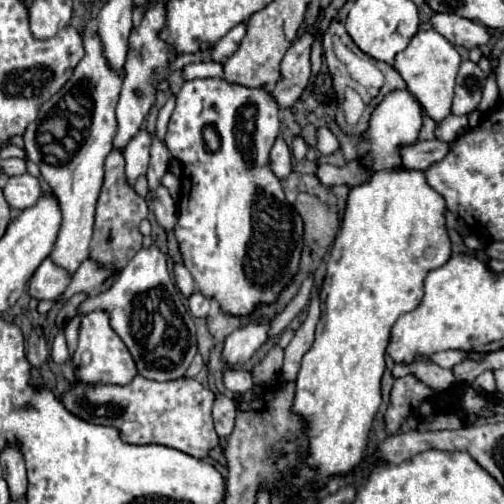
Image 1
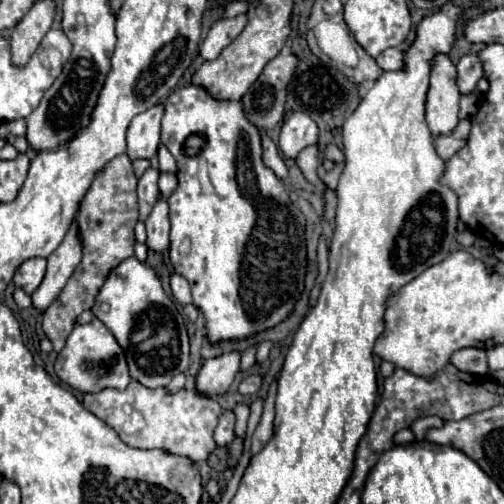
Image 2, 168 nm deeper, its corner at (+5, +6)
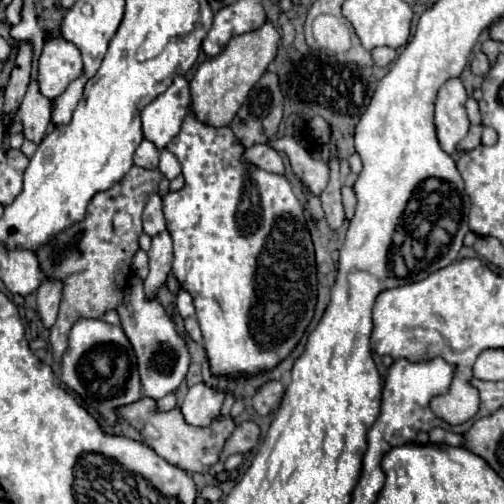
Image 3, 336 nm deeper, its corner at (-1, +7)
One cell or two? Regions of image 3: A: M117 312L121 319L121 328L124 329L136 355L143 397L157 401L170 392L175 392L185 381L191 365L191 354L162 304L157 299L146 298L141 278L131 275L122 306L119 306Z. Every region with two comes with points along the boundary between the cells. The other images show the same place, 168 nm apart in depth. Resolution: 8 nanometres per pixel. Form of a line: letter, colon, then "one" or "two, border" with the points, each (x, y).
A: one

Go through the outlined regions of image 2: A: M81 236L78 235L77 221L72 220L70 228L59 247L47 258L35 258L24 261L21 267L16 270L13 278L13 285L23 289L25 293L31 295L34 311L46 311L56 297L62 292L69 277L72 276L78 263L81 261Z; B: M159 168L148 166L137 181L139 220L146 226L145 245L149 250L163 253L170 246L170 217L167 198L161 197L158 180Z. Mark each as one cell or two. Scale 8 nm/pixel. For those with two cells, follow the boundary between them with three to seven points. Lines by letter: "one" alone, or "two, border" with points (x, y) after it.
A: two, border (47, 258), (44, 276), (31, 295)
B: two, border (160, 195), (152, 208), (144, 221)

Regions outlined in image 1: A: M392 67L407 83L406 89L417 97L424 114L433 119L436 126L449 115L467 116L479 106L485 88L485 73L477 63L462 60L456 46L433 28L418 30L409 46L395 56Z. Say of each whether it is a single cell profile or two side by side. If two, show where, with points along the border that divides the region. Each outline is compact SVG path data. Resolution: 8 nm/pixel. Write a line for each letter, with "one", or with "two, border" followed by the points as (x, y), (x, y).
A: two, border (462, 60), (459, 63), (453, 87), (452, 113)

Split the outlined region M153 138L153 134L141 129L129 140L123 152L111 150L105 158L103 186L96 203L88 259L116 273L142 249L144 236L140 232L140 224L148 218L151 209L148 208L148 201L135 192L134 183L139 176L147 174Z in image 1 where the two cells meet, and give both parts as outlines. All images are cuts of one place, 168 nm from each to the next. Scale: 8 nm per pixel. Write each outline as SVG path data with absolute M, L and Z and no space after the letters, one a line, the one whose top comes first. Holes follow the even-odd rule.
M139 130L137 135L133 136L127 146L123 148L123 158L125 161L125 176L127 182L134 186L135 180L143 175L146 176L150 163L150 148L152 146L154 135Z
M111 150L105 158L104 180L100 195L96 203L94 229L90 241L90 255L88 259L96 262L100 267L118 273L127 266L128 261L142 249L143 234L140 224L151 211L148 201L135 192L134 186L127 182L125 176L125 161L122 152Z

